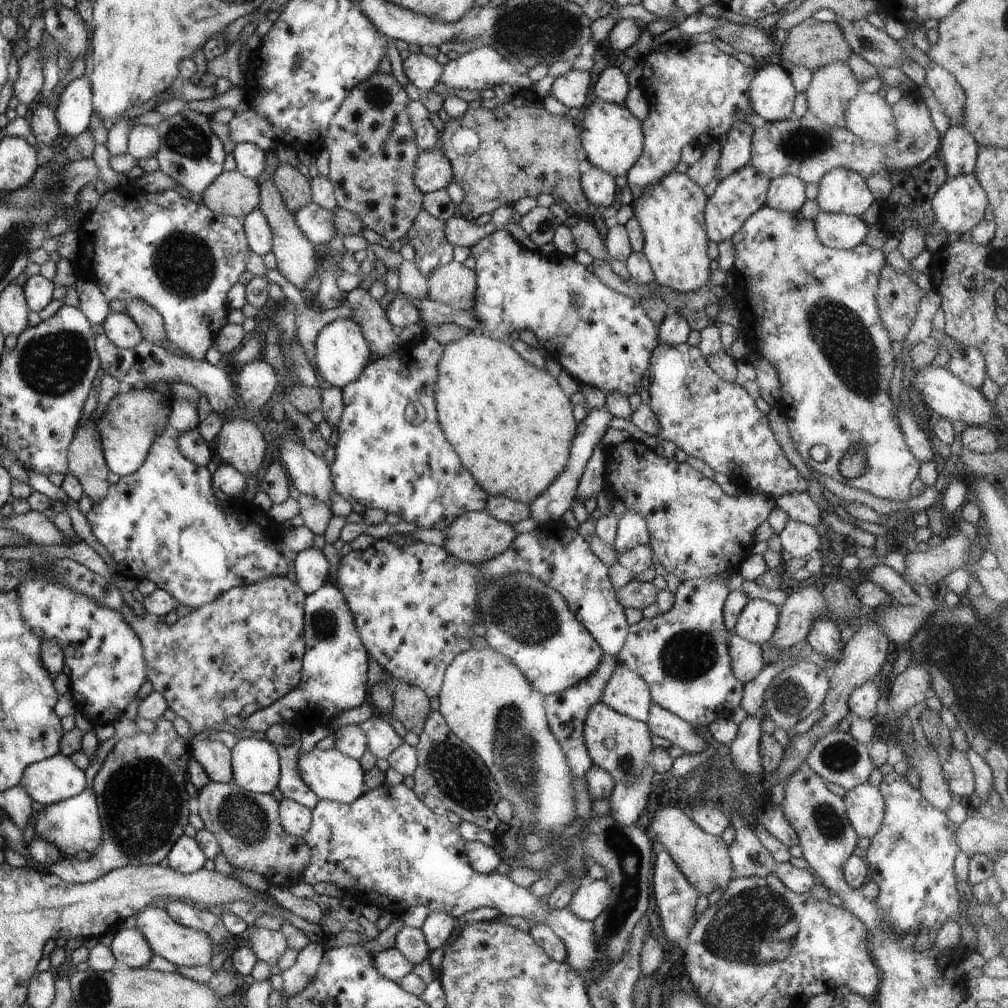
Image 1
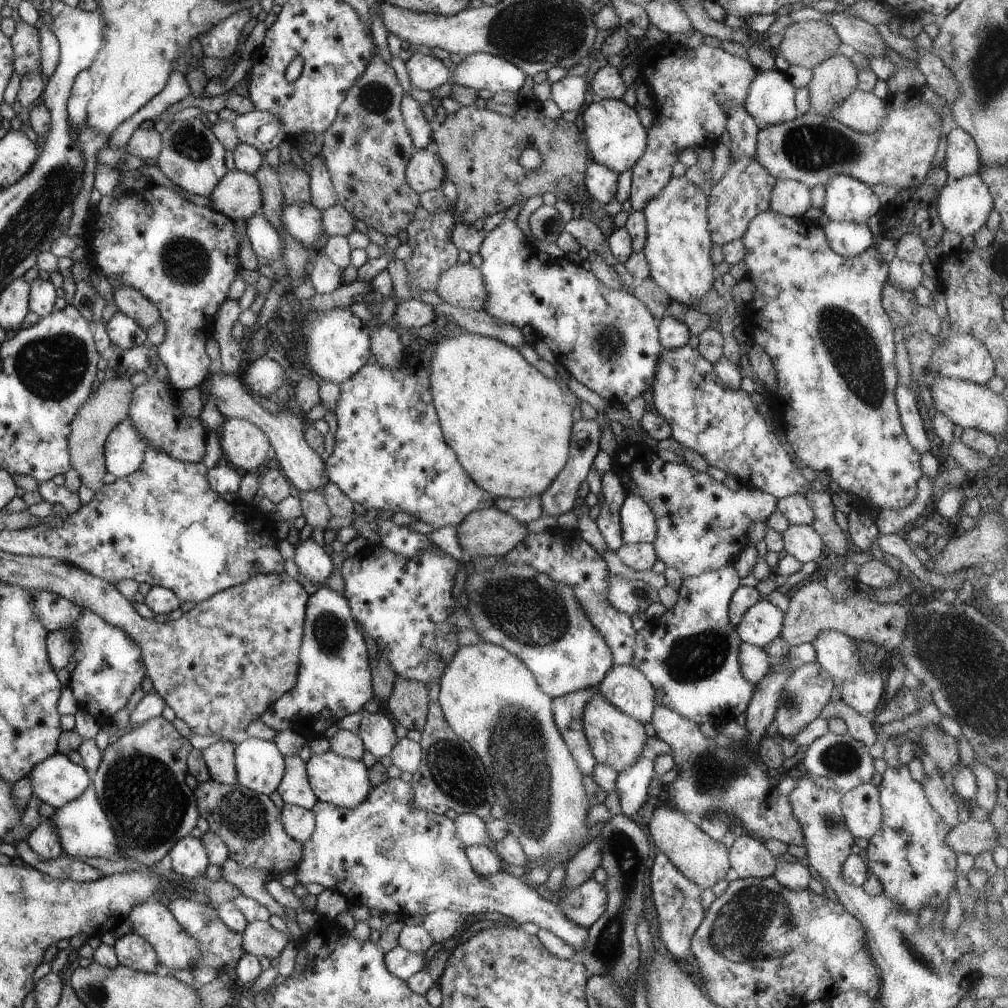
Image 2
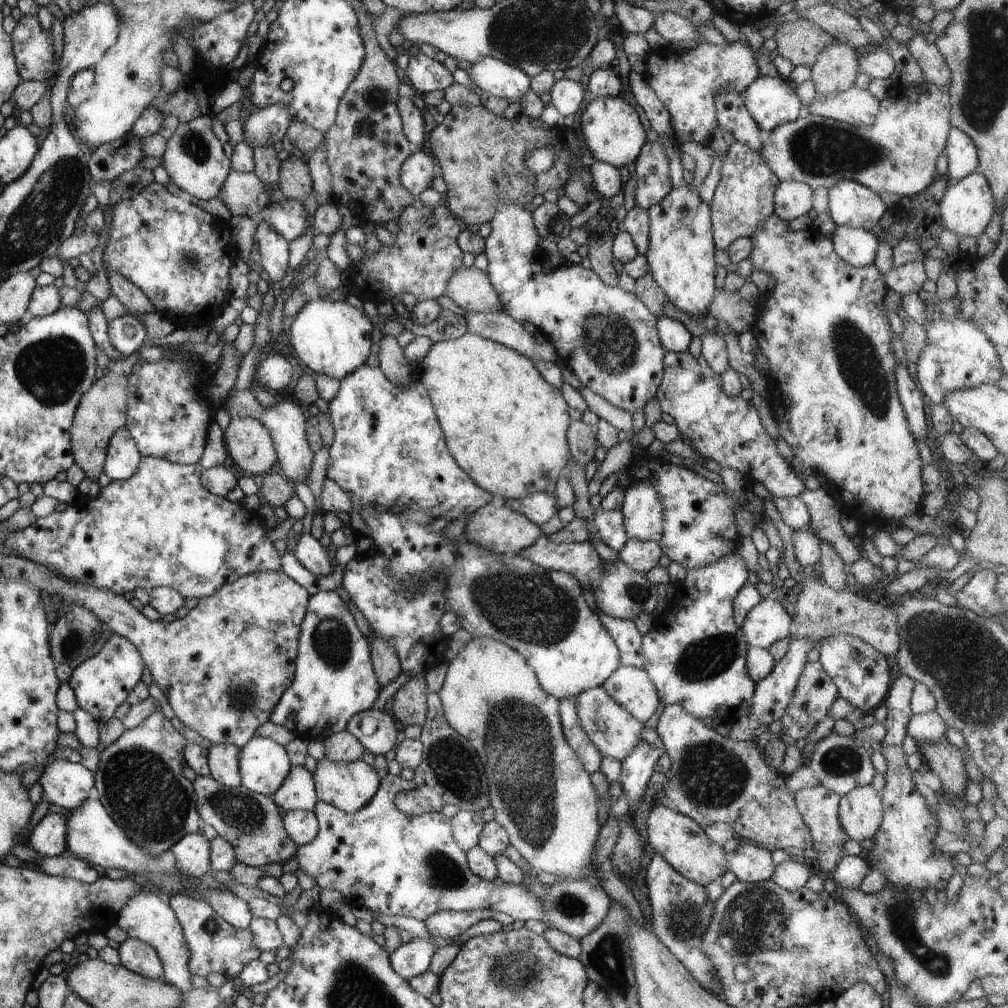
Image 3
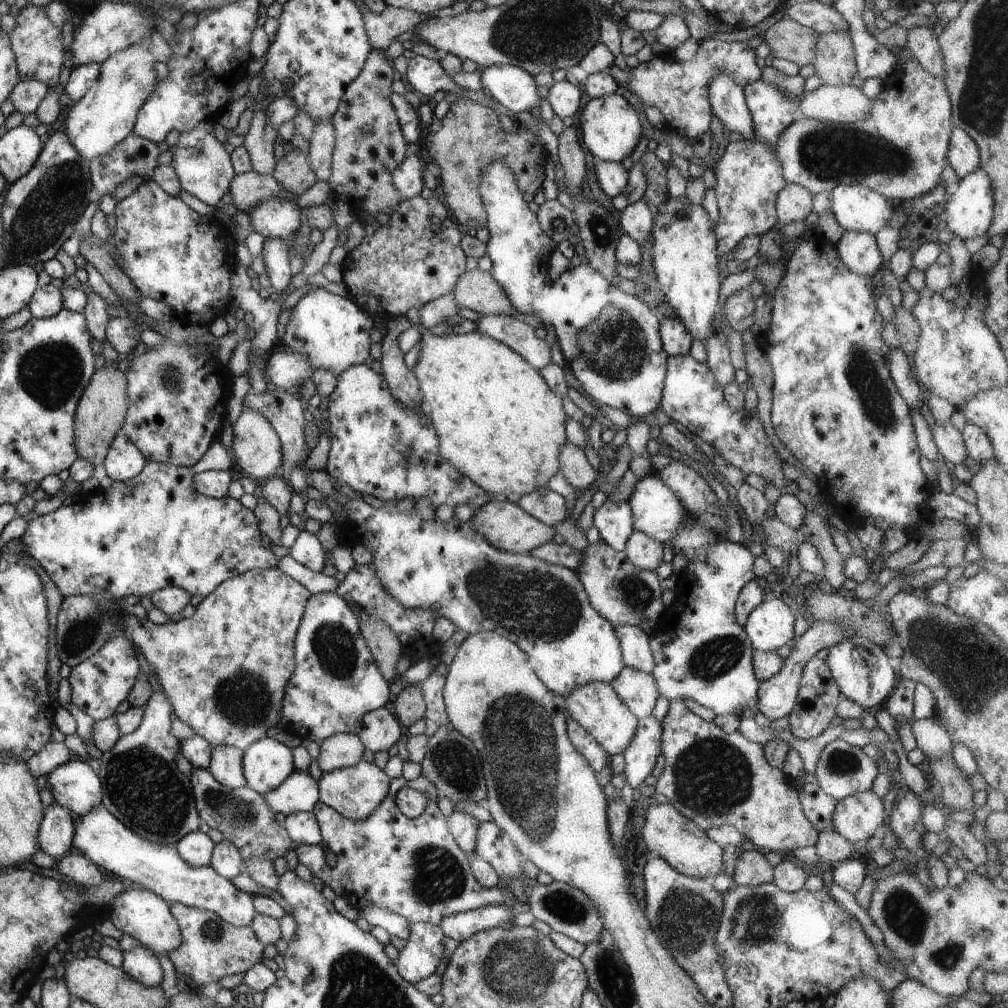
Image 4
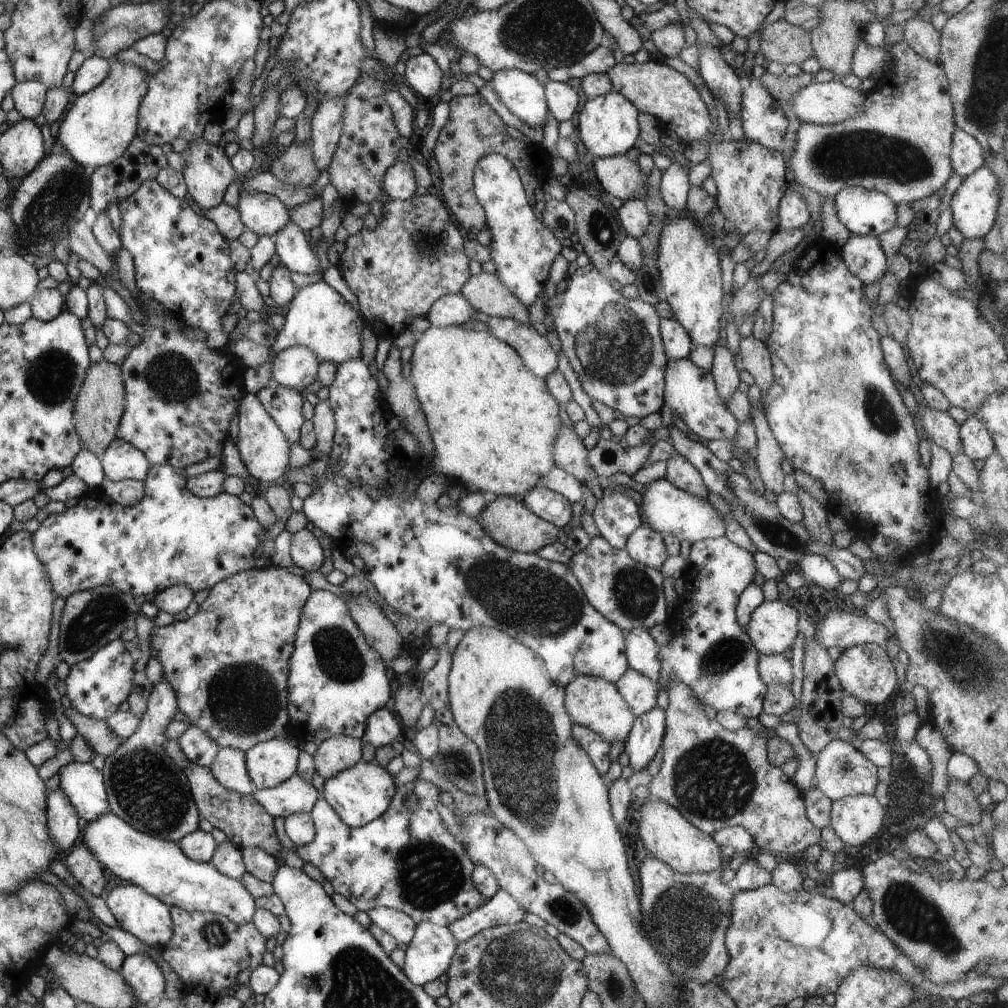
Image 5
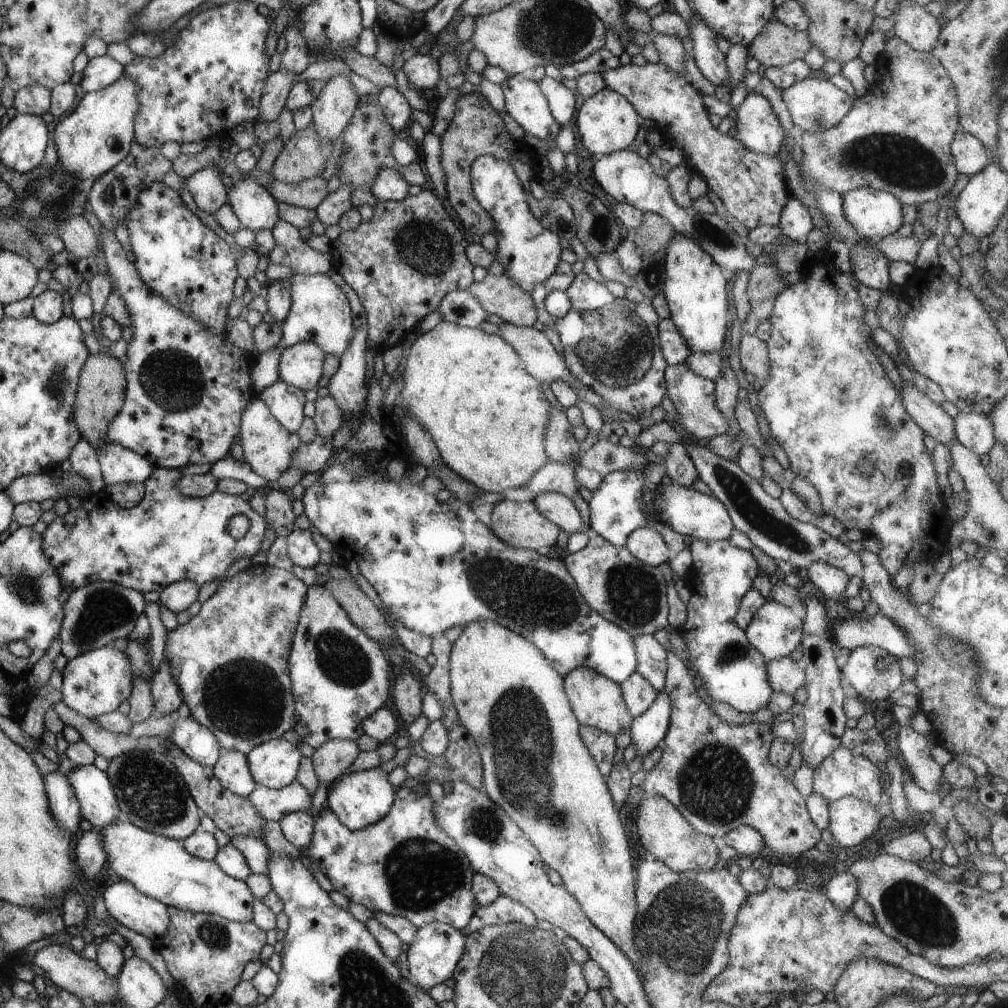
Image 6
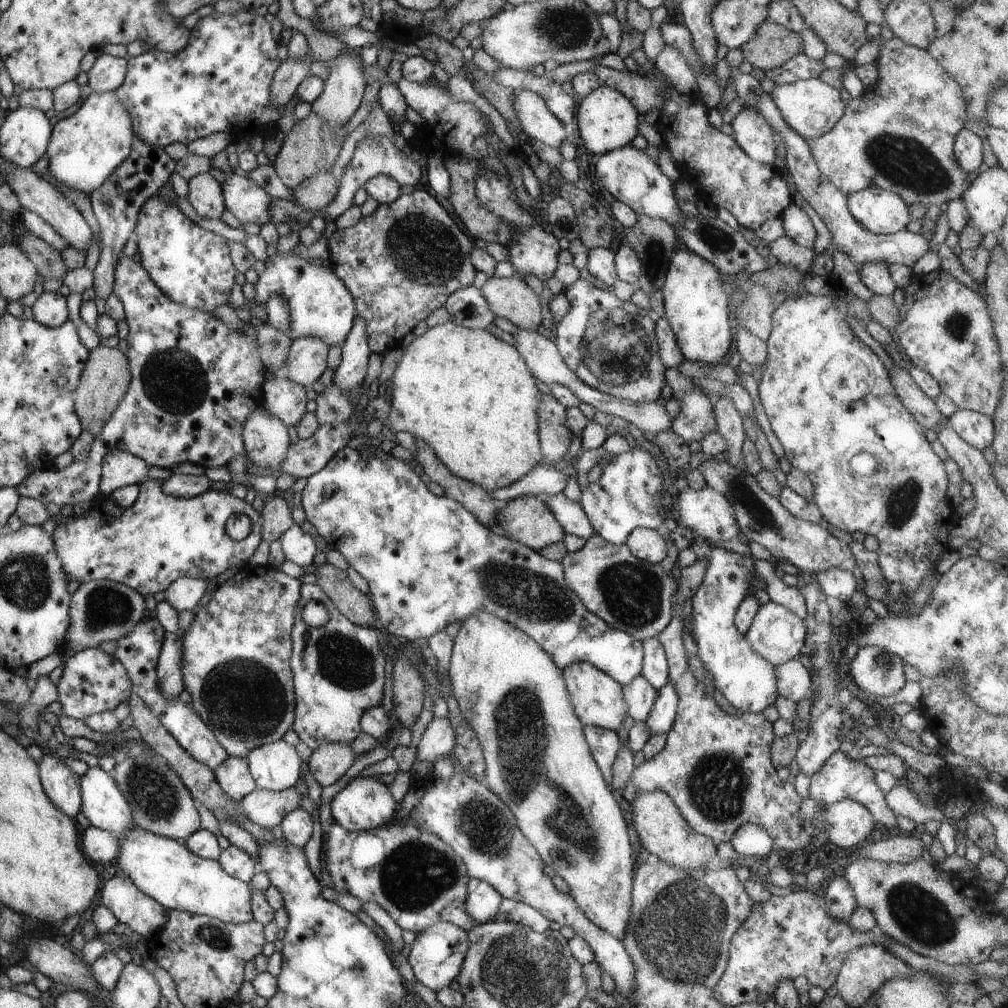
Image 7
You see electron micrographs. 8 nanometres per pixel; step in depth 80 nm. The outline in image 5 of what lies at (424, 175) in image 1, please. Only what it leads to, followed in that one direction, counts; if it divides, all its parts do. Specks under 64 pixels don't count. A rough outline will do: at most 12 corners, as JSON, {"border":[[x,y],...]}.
{"border":[[396,161],[383,178],[390,200],[412,199],[418,188],[409,161]]}

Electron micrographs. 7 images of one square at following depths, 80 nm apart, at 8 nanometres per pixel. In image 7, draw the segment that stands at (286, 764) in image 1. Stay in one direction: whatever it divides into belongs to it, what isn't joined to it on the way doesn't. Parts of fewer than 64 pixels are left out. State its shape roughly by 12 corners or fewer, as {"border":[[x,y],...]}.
{"border":[[296,785],[257,788],[240,806],[252,822],[272,828],[300,809]]}

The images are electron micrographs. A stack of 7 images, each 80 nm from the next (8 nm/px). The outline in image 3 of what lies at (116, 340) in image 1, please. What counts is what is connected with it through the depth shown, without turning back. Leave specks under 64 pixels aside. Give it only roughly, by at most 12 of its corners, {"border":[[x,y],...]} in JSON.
{"border":[[134,315],[108,321],[114,348],[124,356],[148,342],[142,321]]}

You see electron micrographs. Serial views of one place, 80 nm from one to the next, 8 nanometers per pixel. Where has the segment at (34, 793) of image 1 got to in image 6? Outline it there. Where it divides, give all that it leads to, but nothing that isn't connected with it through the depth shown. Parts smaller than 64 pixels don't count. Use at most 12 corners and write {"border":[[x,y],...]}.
{"border":[[92,764],[66,776],[81,817],[100,830],[123,819],[106,771]]}

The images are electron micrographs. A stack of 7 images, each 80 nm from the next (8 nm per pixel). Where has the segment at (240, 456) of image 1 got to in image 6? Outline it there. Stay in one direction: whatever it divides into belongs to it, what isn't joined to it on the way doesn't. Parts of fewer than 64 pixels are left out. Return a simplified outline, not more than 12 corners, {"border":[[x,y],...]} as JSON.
{"border":[[259,396],[241,416],[244,461],[276,482],[293,462],[289,432]]}

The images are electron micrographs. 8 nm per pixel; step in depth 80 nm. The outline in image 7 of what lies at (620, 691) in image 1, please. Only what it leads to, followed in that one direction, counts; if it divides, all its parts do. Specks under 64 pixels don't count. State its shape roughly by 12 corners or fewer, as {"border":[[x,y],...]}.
{"border":[[640,674],[622,687],[626,712],[645,721],[658,691]]}

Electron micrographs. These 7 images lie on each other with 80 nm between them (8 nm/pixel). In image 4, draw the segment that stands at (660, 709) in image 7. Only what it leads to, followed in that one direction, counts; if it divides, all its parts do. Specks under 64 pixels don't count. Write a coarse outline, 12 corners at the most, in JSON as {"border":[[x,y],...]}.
{"border":[[639,721],[624,752],[625,784],[634,790],[654,770],[663,728]]}

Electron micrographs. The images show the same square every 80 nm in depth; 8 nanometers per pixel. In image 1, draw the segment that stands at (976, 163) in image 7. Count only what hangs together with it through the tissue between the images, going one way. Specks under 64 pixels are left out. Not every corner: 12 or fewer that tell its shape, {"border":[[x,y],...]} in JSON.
{"border":[[963,126],[938,148],[948,176],[973,174],[979,147]]}

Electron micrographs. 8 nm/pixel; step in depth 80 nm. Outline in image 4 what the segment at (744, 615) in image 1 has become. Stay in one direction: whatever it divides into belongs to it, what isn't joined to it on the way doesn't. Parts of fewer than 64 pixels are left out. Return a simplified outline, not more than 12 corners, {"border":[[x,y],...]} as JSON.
{"border":[[780,598],[764,599],[743,629],[753,649],[791,644],[794,614]]}

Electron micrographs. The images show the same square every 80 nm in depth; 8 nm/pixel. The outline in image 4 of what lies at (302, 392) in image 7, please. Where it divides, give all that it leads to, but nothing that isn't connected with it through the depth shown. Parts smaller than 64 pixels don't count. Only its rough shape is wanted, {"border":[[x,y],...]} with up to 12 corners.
{"border":[[284,389],[242,401],[278,432],[286,475],[304,464],[304,406]]}

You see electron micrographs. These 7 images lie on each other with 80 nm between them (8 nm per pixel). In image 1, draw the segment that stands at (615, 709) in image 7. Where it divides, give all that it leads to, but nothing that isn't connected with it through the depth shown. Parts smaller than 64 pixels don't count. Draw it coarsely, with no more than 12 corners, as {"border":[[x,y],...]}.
{"border":[[602,701],[583,735],[615,784],[645,772],[657,743],[645,722]]}

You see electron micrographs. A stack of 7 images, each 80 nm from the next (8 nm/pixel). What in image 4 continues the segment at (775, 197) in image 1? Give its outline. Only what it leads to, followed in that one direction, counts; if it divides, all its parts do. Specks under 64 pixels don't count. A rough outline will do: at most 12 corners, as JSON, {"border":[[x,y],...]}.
{"border":[[786,183],[776,199],[783,225],[803,220],[813,210],[813,194]]}

